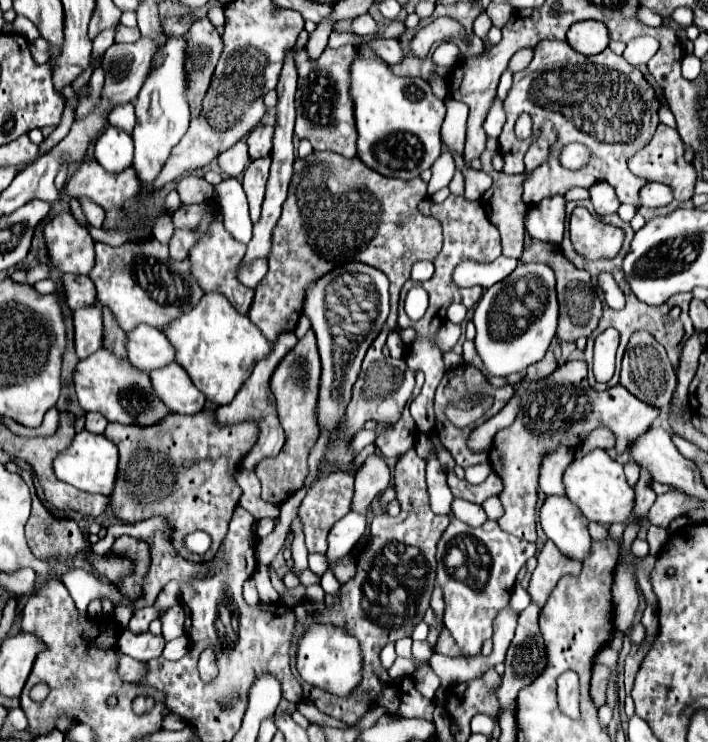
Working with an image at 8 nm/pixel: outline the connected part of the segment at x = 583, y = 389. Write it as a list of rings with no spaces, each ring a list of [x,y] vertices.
[[[568,361],[548,377],[532,381],[526,387],[526,397],[516,421],[496,433],[488,453],[494,473],[504,483],[500,501],[506,513],[498,521],[500,527],[520,539],[536,541],[536,503],[540,489],[538,475],[546,453],[556,451],[560,445],[578,449],[594,429],[606,427],[618,437],[616,451],[622,455],[630,437],[640,437],[658,415],[660,411],[652,409],[652,405],[644,405],[622,385],[608,387],[606,391],[594,391],[588,385],[586,361]]]

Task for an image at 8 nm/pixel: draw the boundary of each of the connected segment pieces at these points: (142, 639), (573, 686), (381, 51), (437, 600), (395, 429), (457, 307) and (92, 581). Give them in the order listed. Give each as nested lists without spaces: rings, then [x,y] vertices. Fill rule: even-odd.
[[[124,629],[118,637],[118,645],[124,655],[130,655],[138,661],[150,661],[150,659],[156,659],[162,655],[166,641],[162,635],[156,637],[150,631],[142,633],[142,635],[134,635],[128,629]]]
[[[573,671],[563,673],[557,680],[559,710],[571,719],[580,719],[579,678]]]
[[[378,37],[378,39],[370,39],[370,41],[362,41],[358,45],[372,47],[376,51],[376,55],[380,55],[380,57],[384,57],[384,61],[388,61],[388,65],[396,65],[404,57],[404,53],[402,53],[402,49],[400,49],[396,39]]]
[[[436,585],[434,593],[432,593],[432,603],[430,603],[430,607],[436,611],[438,619],[442,619],[442,611],[444,611],[444,597],[442,597],[442,589],[440,589],[440,585]]]
[[[406,407],[398,423],[392,425],[392,429],[388,429],[388,433],[380,437],[380,441],[376,441],[376,447],[384,457],[400,457],[414,447],[416,436],[416,423]]]
[[[452,303],[452,305],[448,307],[448,321],[452,321],[452,323],[462,323],[464,317],[466,317],[466,307],[464,307],[464,305]]]
[[[68,569],[62,575],[62,583],[70,591],[76,607],[82,613],[86,613],[86,607],[92,599],[102,599],[102,597],[108,597],[114,607],[130,605],[130,601],[122,593],[118,593],[116,585],[112,585],[110,581],[100,581],[86,569]]]

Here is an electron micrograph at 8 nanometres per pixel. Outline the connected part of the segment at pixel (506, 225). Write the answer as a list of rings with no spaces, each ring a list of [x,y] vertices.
[[[488,139],[486,141],[486,149],[480,155],[482,161],[482,171],[486,171],[494,183],[492,187],[482,195],[480,203],[484,203],[484,209],[488,213],[488,219],[494,227],[498,227],[500,237],[502,237],[502,255],[512,257],[512,259],[520,259],[522,247],[524,247],[524,225],[522,225],[522,215],[526,213],[526,203],[522,201],[522,181],[524,177],[520,175],[506,175],[506,173],[498,173],[492,169],[492,157],[496,155],[498,149],[498,139]]]

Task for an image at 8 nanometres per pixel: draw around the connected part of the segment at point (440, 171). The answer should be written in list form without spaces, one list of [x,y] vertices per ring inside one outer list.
[[[442,151],[442,155],[436,159],[436,165],[432,165],[432,179],[428,183],[428,195],[434,195],[438,189],[448,187],[448,183],[454,177],[454,171],[456,171],[454,157]]]

